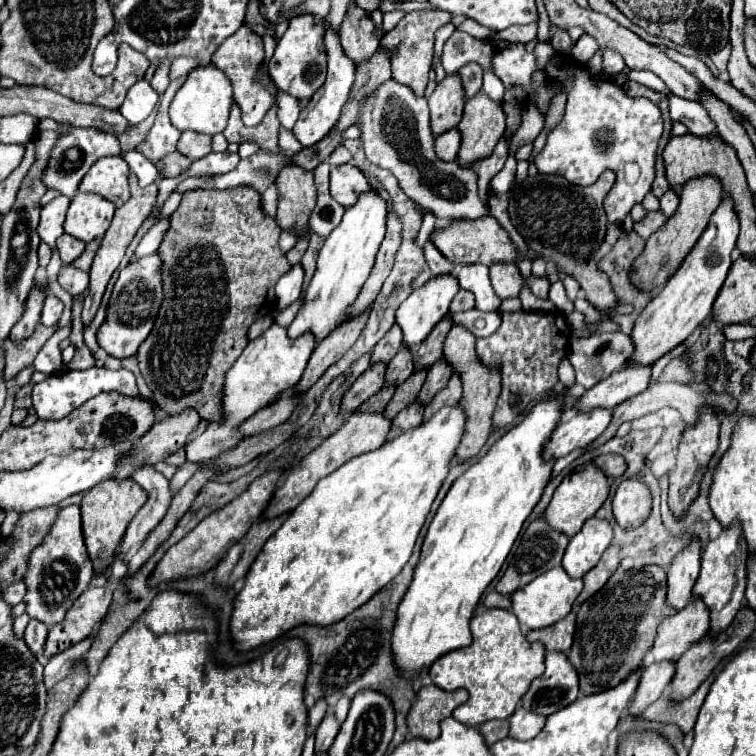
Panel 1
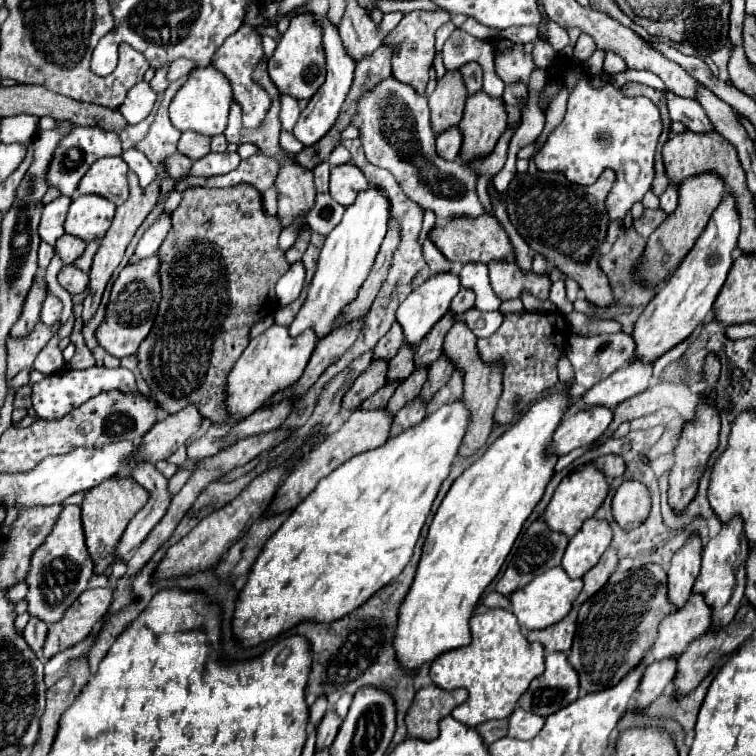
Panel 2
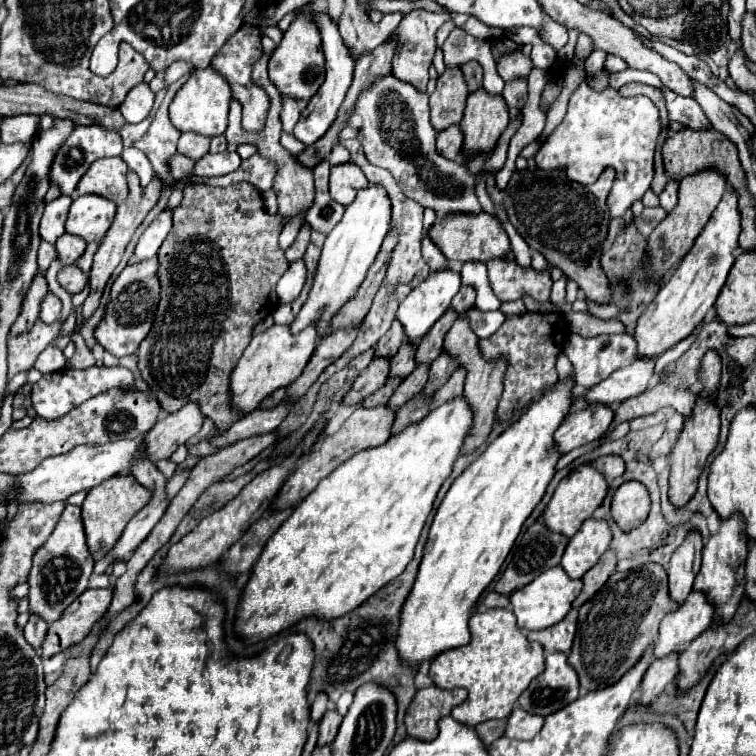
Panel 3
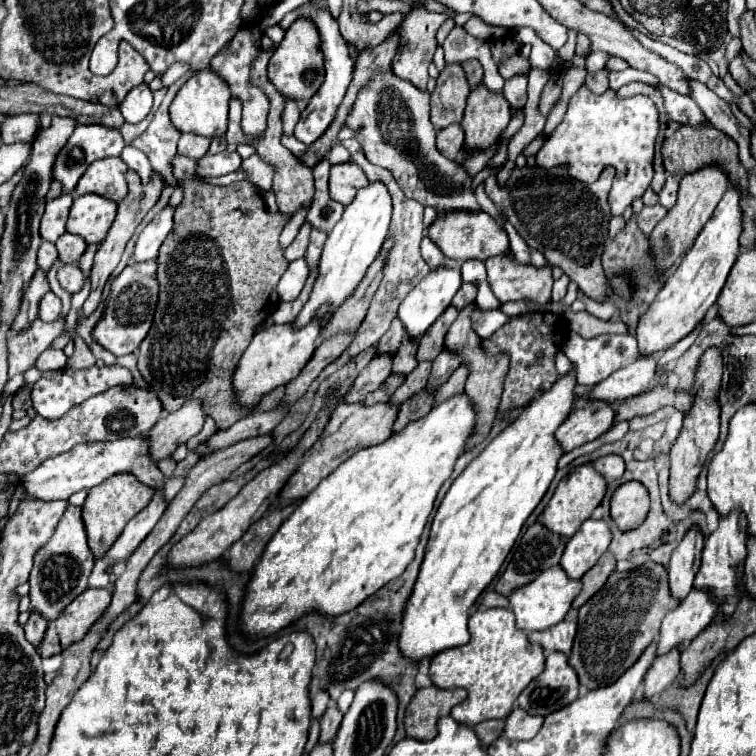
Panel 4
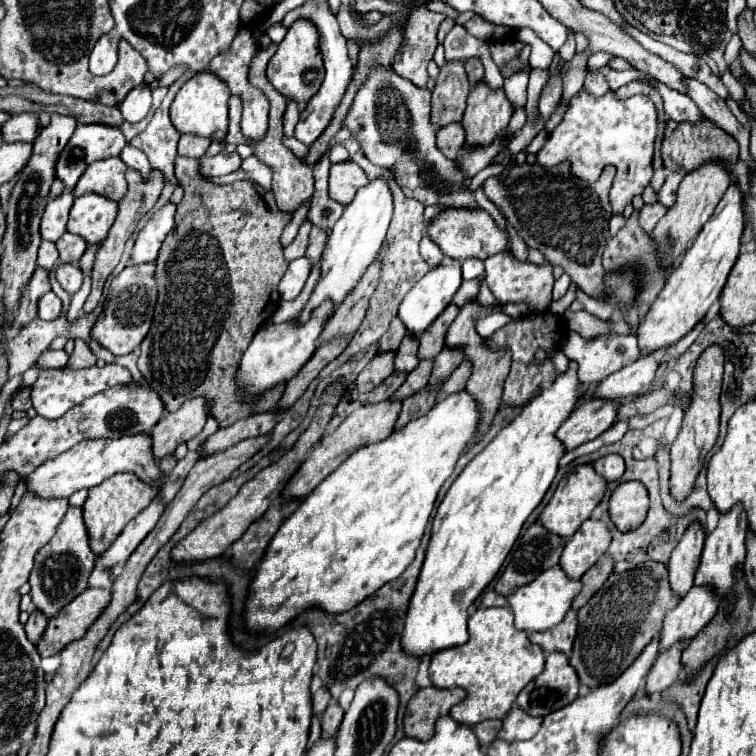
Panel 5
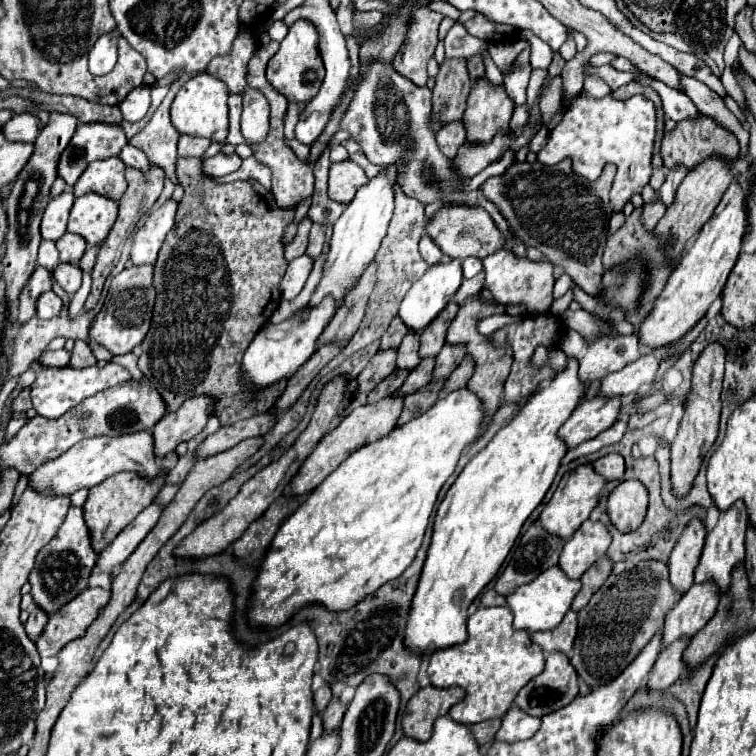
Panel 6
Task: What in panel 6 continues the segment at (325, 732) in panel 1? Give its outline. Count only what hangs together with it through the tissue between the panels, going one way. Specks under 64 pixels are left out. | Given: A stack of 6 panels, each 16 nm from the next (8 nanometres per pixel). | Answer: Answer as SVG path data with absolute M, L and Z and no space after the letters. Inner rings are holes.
M338 698L330 700L328 708L322 712L322 728L324 728L326 732L332 732L334 728L340 726L342 716L344 716L344 706L340 704L340 700L338 700Z

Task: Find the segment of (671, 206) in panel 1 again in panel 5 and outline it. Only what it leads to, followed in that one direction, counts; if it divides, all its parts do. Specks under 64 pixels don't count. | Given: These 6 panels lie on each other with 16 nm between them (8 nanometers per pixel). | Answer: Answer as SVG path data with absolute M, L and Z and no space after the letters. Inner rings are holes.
M672 172L668 178L666 178L666 182L664 182L664 186L662 186L662 190L658 192L658 200L660 200L660 204L664 206L664 208L670 208L670 204L672 202L676 202L676 190L678 190L678 184L680 184L680 180L686 176L686 172Z

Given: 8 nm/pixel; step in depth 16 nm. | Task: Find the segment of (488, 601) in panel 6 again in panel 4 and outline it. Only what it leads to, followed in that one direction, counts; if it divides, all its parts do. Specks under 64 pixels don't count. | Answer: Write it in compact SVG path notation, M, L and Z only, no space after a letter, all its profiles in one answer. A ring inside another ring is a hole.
M486 592L484 594L484 598L482 598L482 604L486 606L486 608L496 608L496 606L510 606L508 604L508 598L506 596L502 596L502 594L498 594L498 592Z

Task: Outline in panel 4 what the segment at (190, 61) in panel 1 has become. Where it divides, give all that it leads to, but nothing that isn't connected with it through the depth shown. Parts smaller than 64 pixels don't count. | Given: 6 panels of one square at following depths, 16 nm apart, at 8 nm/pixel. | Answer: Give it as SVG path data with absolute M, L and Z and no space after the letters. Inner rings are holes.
M176 62L176 64L172 64L172 66L168 68L168 72L164 74L164 84L170 86L170 84L176 82L180 76L184 76L188 70L190 70L190 64L186 64L186 62Z

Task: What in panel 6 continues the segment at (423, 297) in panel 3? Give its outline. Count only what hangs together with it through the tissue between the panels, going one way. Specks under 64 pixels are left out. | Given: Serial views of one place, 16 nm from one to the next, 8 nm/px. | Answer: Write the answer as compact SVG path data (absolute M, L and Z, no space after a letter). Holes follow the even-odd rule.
M444 260L440 264L436 264L436 268L430 268L404 296L402 304L400 304L400 312L398 316L402 318L402 322L410 328L410 332L420 334L442 310L444 306L452 300L452 296L456 294L456 290L462 284L462 262L460 260Z

